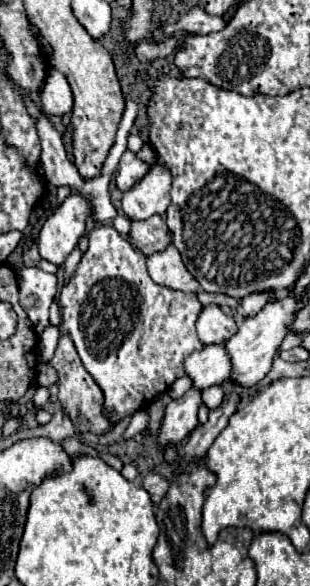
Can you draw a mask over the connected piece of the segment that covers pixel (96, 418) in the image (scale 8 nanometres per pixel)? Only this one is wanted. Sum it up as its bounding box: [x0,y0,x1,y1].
[51,334,113,434]

